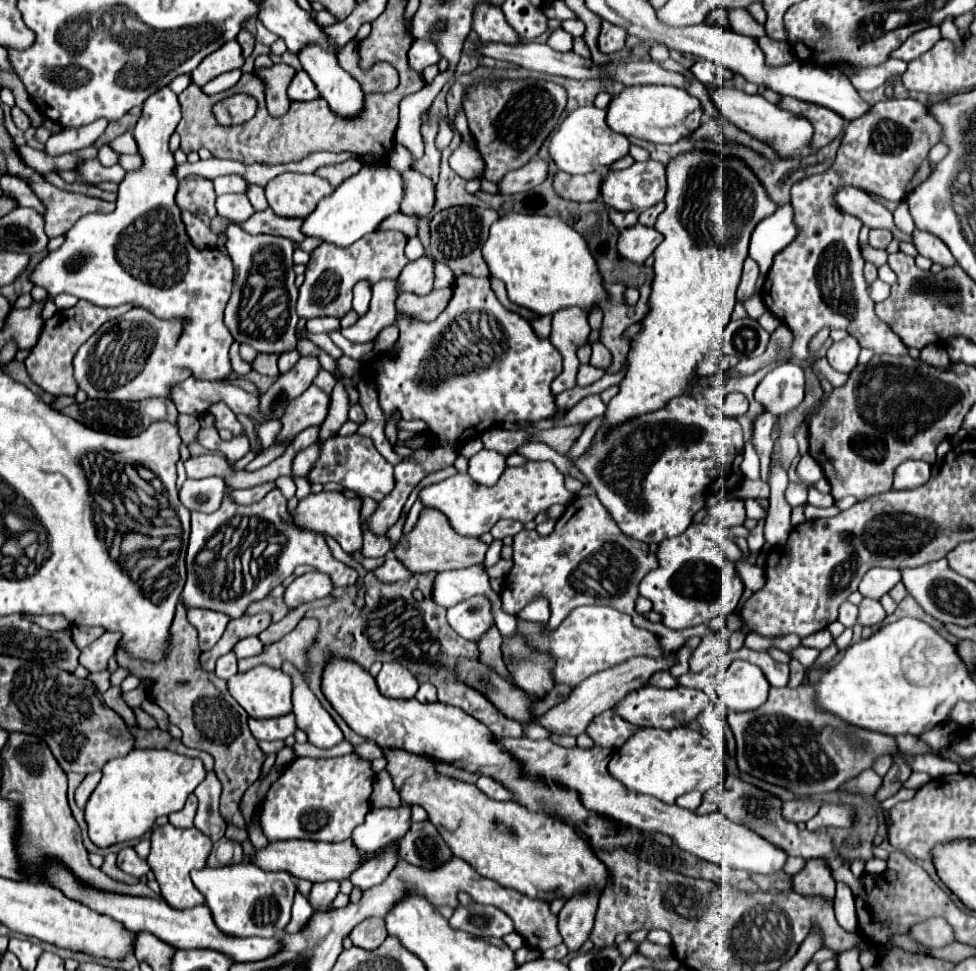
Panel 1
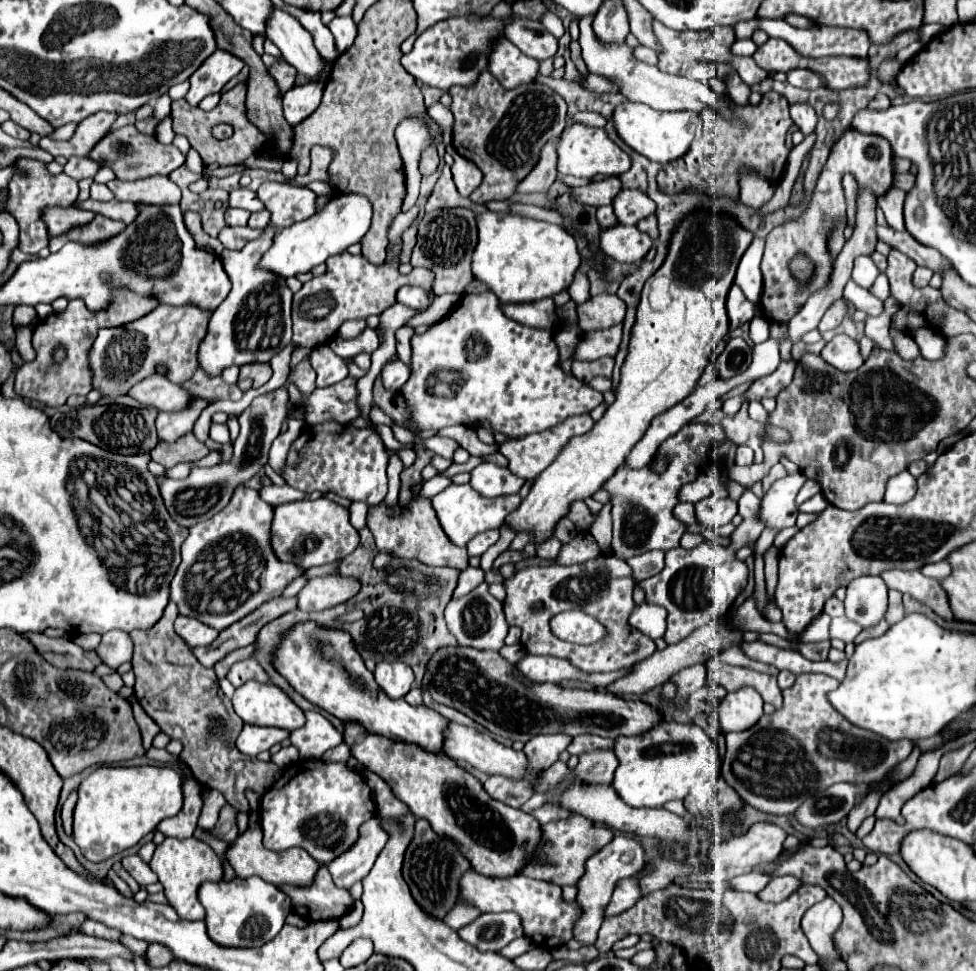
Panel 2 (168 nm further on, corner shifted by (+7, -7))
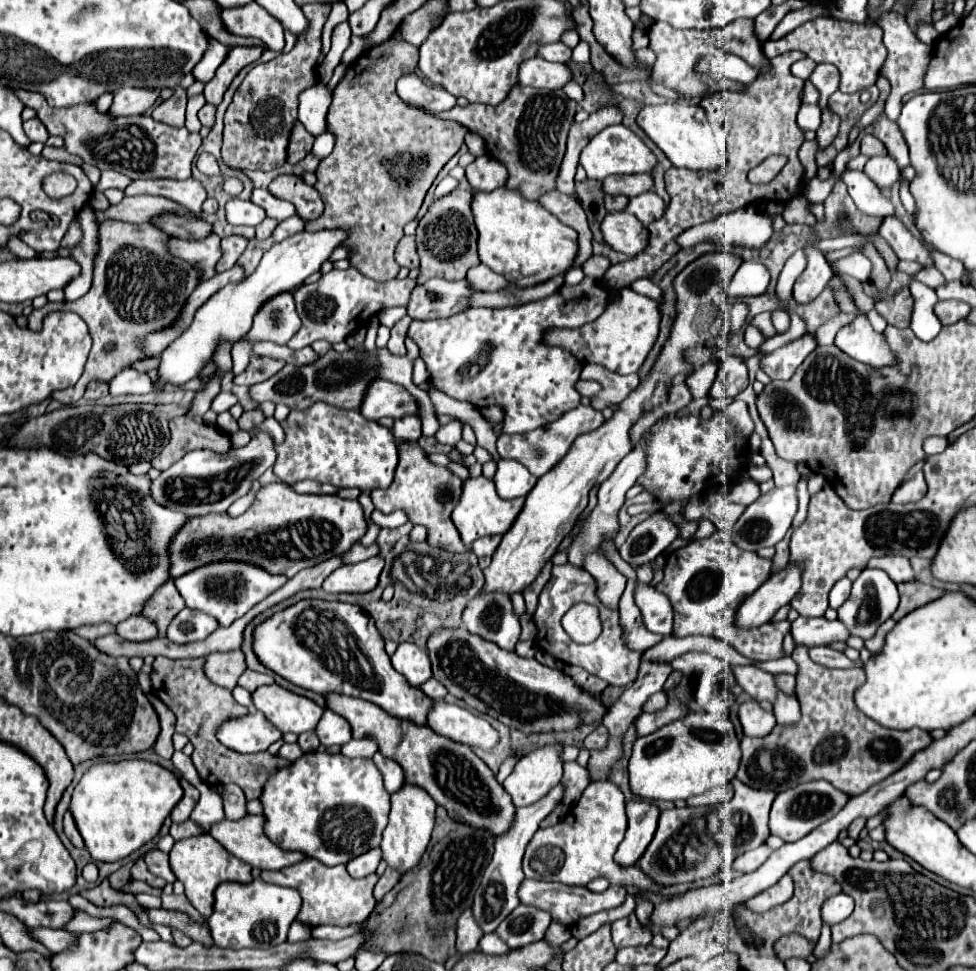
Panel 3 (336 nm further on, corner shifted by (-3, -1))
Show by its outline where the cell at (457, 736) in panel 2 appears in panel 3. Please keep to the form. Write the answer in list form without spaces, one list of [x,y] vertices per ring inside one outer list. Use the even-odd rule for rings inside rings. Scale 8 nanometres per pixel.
[[[442,701],[434,703],[434,709],[428,715],[428,727],[456,743],[472,749],[478,747],[482,751],[494,749],[500,741],[498,731],[486,719],[470,713],[468,709]]]

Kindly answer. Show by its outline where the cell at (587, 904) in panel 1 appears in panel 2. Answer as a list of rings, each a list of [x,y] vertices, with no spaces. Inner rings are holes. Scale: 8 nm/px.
[[[618,835],[610,845],[606,845],[592,859],[588,859],[586,875],[578,881],[578,897],[576,897],[576,901],[584,907],[584,913],[576,921],[574,939],[582,941],[586,945],[594,945],[598,929],[600,929],[602,919],[604,919],[604,907],[608,905],[616,883],[620,879],[624,879],[624,877],[636,875],[642,869],[642,865],[644,865],[644,849],[642,849],[640,841],[636,837],[632,837],[632,835]]]

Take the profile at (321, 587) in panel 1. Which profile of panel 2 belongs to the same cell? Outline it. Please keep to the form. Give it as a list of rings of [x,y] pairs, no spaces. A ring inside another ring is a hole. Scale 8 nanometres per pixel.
[[[314,577],[298,593],[298,607],[304,611],[322,611],[352,599],[358,591],[360,583],[354,577]]]

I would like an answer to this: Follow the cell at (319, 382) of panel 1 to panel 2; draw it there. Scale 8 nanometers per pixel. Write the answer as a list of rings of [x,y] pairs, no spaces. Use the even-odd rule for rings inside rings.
[[[308,359],[300,361],[296,367],[290,369],[288,383],[294,383],[304,397],[310,395],[310,393],[316,389],[316,383],[314,383],[314,381],[316,381],[316,373],[312,371],[312,365],[310,365]]]

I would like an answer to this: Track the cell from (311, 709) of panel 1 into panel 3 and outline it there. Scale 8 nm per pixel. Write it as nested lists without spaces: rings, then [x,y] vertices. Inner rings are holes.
[[[326,709],[324,711],[324,715],[320,719],[320,725],[316,727],[316,735],[318,735],[322,747],[346,745],[352,739],[348,721],[342,715],[334,713],[332,709]]]

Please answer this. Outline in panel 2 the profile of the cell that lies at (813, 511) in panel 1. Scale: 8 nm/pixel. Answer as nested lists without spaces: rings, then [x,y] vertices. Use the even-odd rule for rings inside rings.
[[[802,473],[786,475],[778,479],[762,497],[758,519],[764,523],[764,527],[772,529],[786,529],[796,523],[798,507],[796,507],[796,495],[800,487],[804,485],[806,477]]]

